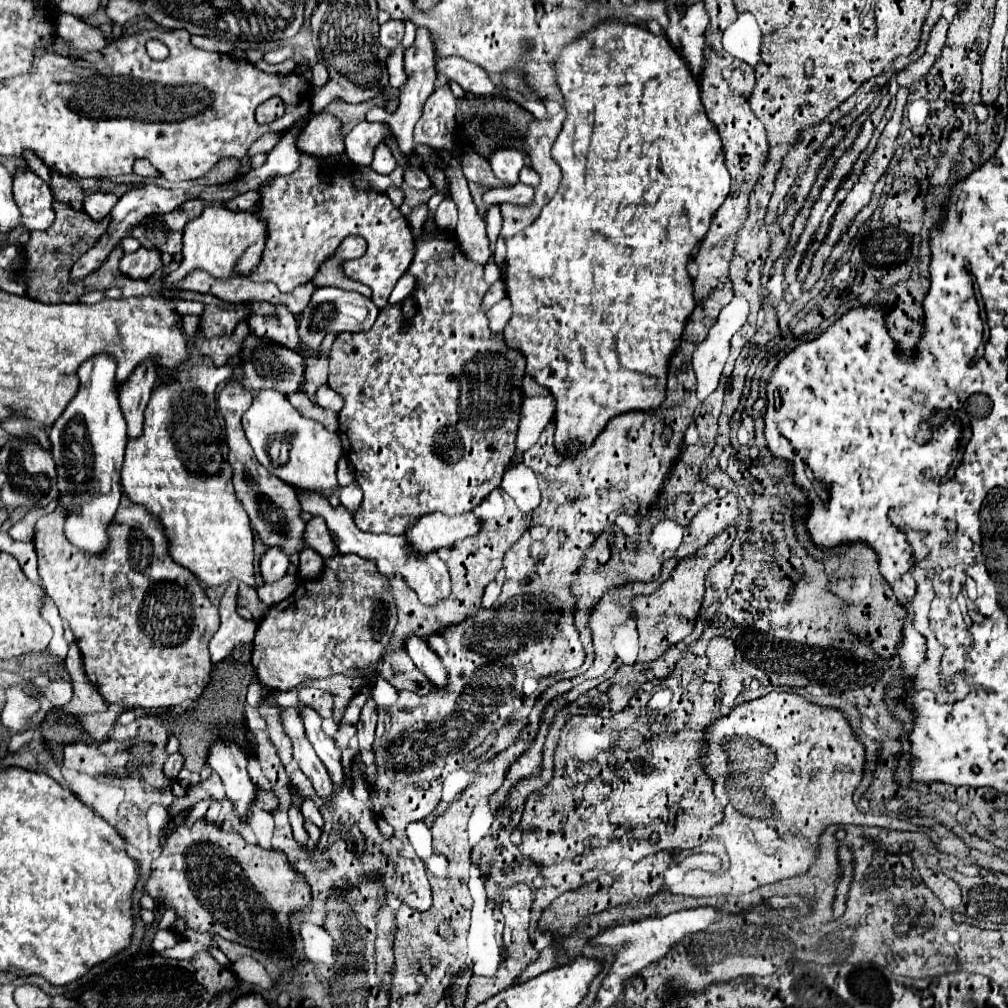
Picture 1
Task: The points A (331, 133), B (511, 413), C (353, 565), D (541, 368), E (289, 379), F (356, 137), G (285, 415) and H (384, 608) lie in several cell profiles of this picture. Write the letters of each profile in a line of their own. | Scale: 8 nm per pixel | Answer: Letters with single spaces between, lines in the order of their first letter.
A
B
C H
D
E
F
G

